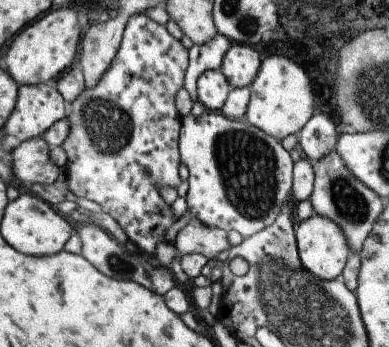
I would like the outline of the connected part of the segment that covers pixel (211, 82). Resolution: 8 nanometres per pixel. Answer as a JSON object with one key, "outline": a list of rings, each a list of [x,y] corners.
{"outline":[[[216,68],[203,71],[197,77],[197,99],[209,113],[220,111],[221,105],[223,105],[230,88],[221,70],[217,70]]]}

